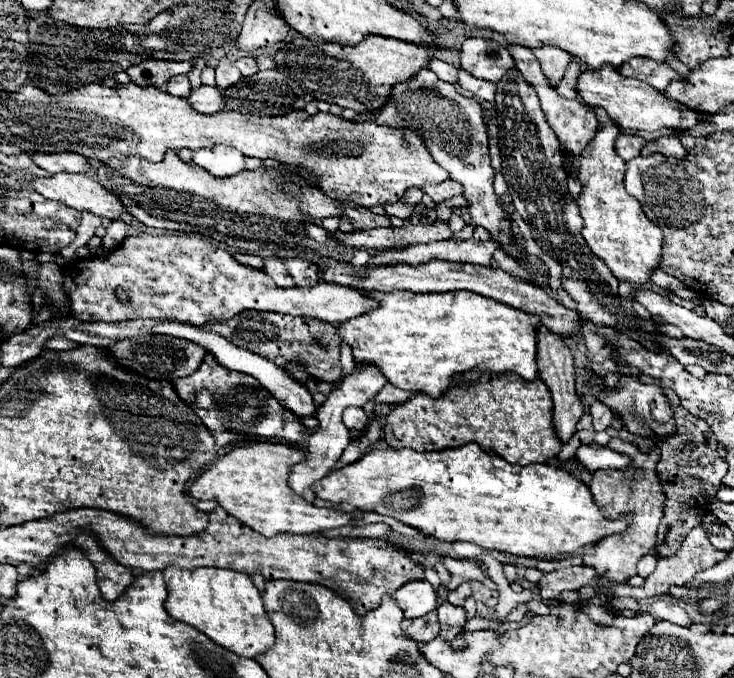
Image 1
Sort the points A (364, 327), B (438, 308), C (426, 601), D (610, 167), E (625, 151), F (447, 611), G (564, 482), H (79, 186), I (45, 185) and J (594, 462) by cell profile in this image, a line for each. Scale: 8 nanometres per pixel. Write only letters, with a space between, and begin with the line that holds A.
A B
C
D
E
F
G
H I
J

